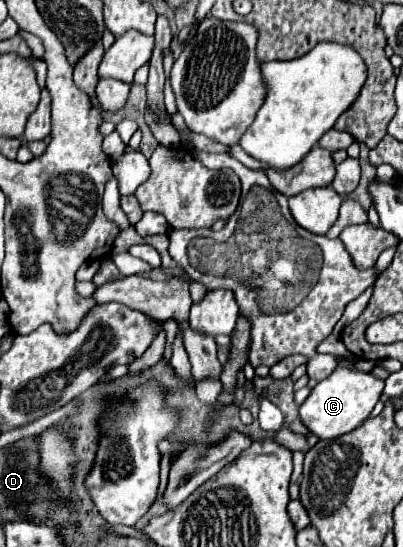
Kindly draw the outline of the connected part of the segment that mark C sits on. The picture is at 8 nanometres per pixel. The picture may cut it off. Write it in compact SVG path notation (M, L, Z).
M338 366L326 380L322 380L318 386L312 388L310 396L304 400L304 404L298 410L300 420L312 434L316 434L322 440L338 438L358 428L370 416L370 412L374 410L376 402L382 396L382 390L384 390L384 380L376 378L374 374Z

